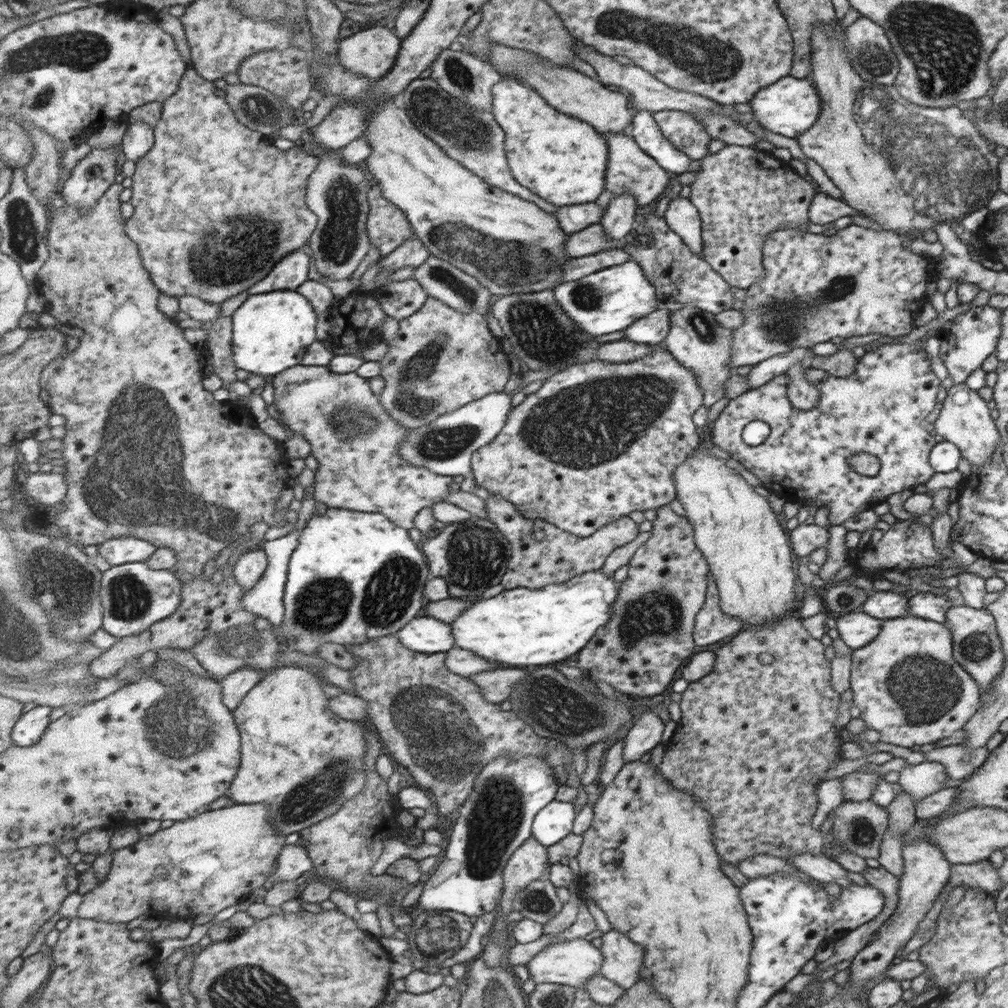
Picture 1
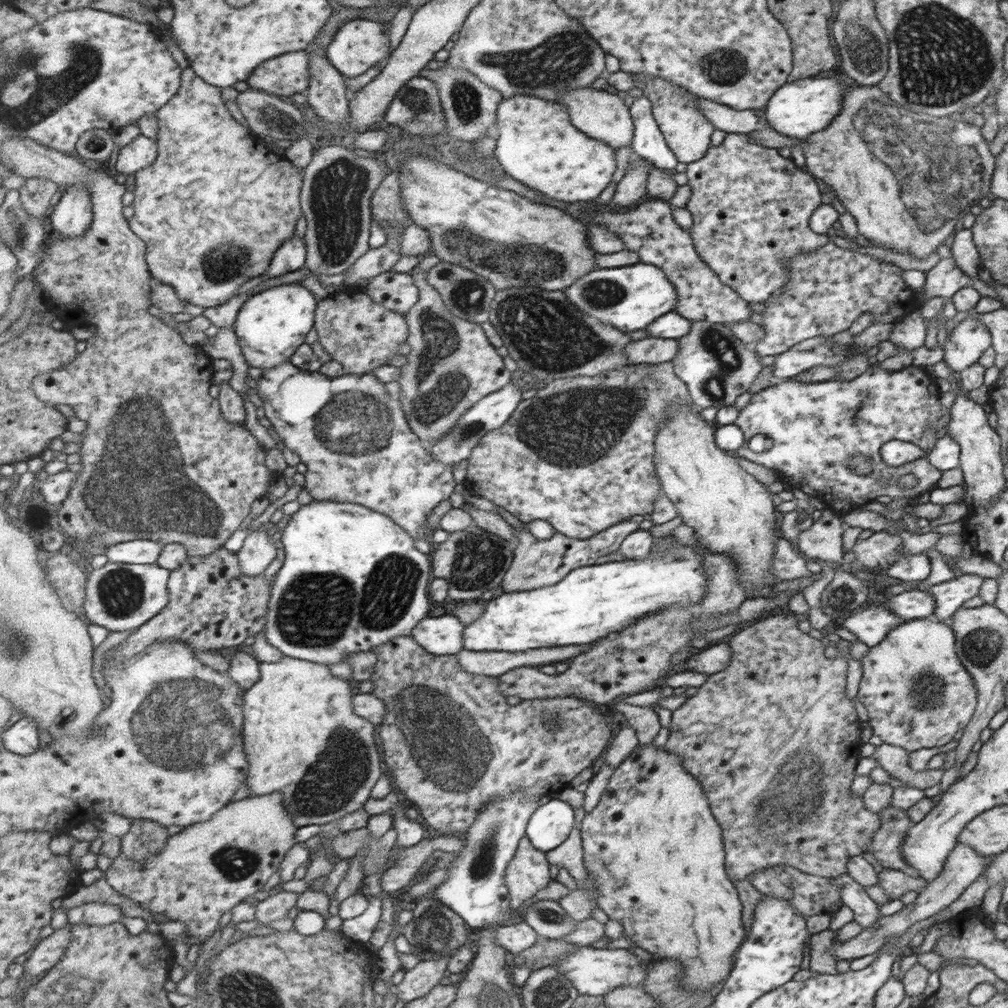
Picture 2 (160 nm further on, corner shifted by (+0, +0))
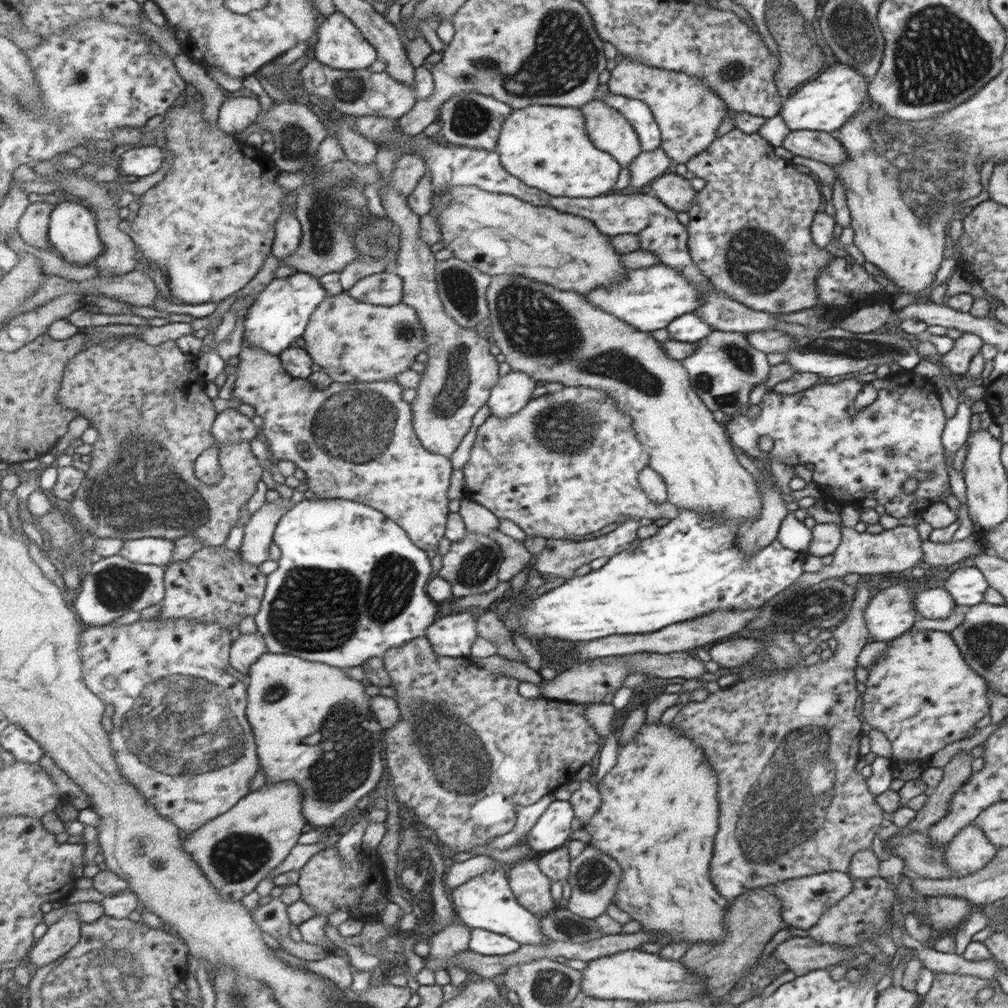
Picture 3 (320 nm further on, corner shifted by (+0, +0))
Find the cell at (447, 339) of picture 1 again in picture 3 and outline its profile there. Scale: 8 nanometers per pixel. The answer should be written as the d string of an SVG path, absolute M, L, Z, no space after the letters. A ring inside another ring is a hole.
M380 145L375 163L380 170L381 182L378 188L383 196L382 204L387 209L389 218L401 227L401 252L396 273L404 284L403 303L417 309L426 333L426 341L430 344L427 352L430 356L429 361L425 363L426 371L422 374L421 386L417 388L417 395L413 400L414 429L427 450L450 459L461 446L461 440L471 430L473 416L477 414L477 410L488 404L494 386L501 378L499 361L491 354L489 340L481 338L475 332L476 328L463 328L447 315L438 289L438 261L431 252L431 246L425 244L420 237L421 217L413 212L408 198L397 188L385 186L387 181L391 181L401 155L399 151L394 152L387 148L387 145Z

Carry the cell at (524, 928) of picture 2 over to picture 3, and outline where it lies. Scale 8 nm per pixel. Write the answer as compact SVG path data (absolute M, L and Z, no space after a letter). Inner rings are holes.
M472 929L470 950L485 956L505 956L513 954L521 944L505 934L497 934L485 929Z

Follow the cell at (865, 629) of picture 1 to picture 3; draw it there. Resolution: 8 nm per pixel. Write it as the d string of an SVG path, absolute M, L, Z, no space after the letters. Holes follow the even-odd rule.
M894 584L881 589L868 600L864 621L873 643L889 642L905 633L914 623L916 592L907 585Z

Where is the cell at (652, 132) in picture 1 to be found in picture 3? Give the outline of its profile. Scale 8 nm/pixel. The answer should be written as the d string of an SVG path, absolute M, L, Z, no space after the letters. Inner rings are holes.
M605 88L599 94L604 104L614 108L638 133L642 152L649 152L661 145L661 132L658 130L658 123L654 121L650 113L650 107L639 99L627 98L623 95L616 95Z

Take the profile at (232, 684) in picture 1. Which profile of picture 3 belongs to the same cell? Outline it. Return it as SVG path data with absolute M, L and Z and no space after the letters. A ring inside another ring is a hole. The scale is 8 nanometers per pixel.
M259 630L254 633L241 634L235 639L231 647L231 665L244 676L249 676L251 666L268 651L263 633Z

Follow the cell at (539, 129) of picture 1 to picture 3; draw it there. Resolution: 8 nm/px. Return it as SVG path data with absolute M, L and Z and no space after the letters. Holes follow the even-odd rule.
M531 105L519 110L514 109L504 122L503 130L496 151L500 154L503 166L516 178L549 192L551 196L569 196L569 198L595 198L613 188L617 182L619 165L606 151L595 150L595 143L590 137L586 114L581 108L571 106Z

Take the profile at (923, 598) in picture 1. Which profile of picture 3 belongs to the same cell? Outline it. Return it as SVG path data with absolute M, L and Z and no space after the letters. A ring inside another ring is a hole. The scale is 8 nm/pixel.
M975 567L955 569L948 578L941 582L943 587L954 600L954 604L973 606L983 600L988 584L984 576Z

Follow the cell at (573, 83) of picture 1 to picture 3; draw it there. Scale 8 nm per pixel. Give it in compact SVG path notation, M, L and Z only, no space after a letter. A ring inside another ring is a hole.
M599 96L581 109L586 114L586 125L595 146L610 154L621 166L627 167L642 152L634 127Z

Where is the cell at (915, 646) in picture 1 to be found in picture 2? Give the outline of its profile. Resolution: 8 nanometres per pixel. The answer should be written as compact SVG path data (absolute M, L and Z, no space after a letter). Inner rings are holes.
M925 617L903 621L883 641L869 647L869 651L858 662L862 675L856 701L867 711L867 723L872 734L878 736L884 744L897 746L907 753L919 748L943 746L957 730L970 723L977 710L977 687L958 659L954 631L939 620Z

